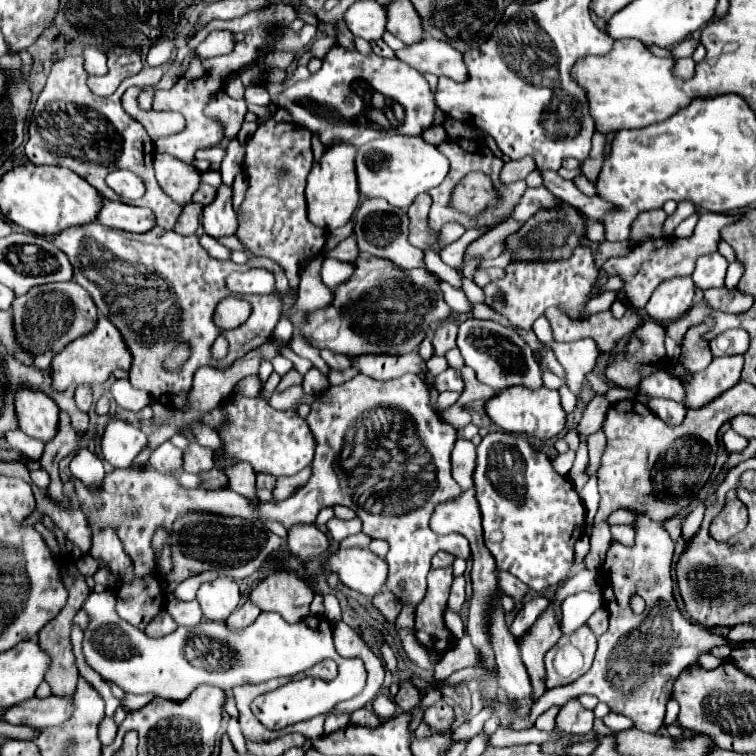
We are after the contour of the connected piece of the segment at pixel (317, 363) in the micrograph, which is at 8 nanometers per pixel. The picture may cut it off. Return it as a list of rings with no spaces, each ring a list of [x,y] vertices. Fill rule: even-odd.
[[[292,336],[290,348],[292,348],[292,350],[298,354],[298,356],[308,358],[308,360],[314,364],[314,368],[318,368],[318,370],[320,370],[324,376],[328,376],[330,368],[328,368],[328,366],[326,366],[326,362],[320,358],[320,354],[316,354],[316,352],[320,352],[318,348],[312,348],[312,346],[304,344],[304,340],[300,340],[300,336]]]

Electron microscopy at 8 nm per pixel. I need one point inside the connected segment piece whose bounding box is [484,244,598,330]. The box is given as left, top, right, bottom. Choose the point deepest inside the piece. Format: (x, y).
(529, 288)

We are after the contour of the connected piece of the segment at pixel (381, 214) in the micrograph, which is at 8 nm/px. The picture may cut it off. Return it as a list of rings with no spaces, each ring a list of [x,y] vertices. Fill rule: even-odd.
[[[382,198],[364,200],[362,204],[368,204],[368,206],[358,206],[356,226],[354,226],[354,234],[356,234],[356,240],[358,240],[360,252],[368,252],[368,254],[374,254],[374,256],[380,256],[380,258],[388,258],[398,268],[404,268],[404,270],[424,268],[422,250],[414,248],[408,242],[408,214],[402,208],[390,206]]]

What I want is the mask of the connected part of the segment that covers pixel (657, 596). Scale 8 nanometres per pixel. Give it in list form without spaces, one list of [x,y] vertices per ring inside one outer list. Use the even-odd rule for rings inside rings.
[[[648,518],[636,520],[636,544],[632,548],[624,548],[616,542],[610,544],[606,560],[600,568],[600,588],[606,608],[610,612],[610,626],[598,638],[598,650],[592,668],[584,676],[580,676],[580,680],[568,684],[566,688],[554,688],[544,692],[544,696],[532,702],[530,712],[524,716],[516,716],[508,724],[508,728],[532,728],[536,718],[550,706],[562,706],[564,702],[580,694],[592,694],[600,702],[606,702],[612,712],[626,714],[636,720],[636,728],[654,734],[664,722],[666,702],[670,700],[672,684],[678,672],[682,672],[688,664],[696,662],[698,654],[710,650],[712,646],[727,645],[733,649],[751,642],[732,645],[725,637],[730,627],[720,628],[721,634],[714,634],[698,624],[692,624],[680,614],[678,604],[674,600],[674,582],[670,572],[672,554],[674,542],[670,540],[668,532],[660,522]],[[630,594],[640,594],[644,598],[646,608],[642,614],[630,614]]]

